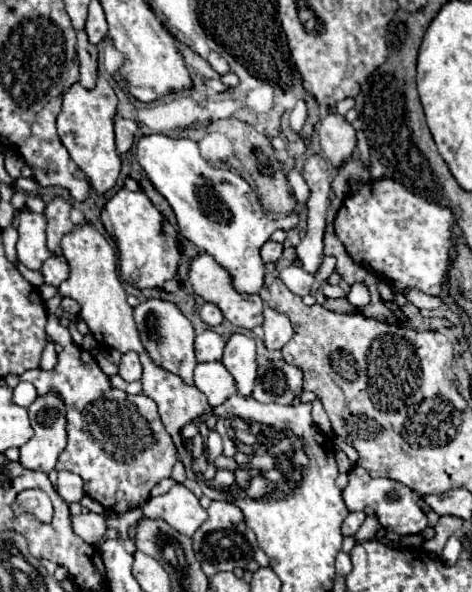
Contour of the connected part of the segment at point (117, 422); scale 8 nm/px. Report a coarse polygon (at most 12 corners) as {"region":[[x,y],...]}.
{"region":[[74,345],[52,371],[26,371],[66,401],[56,469],[124,513],[170,477],[176,447],[146,395],[114,389]]}

